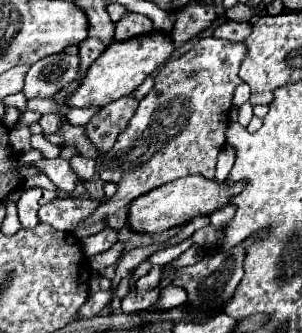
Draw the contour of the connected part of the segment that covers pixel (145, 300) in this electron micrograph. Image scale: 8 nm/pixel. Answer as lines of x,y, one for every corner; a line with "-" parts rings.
133,287
121,299
121,309
123,309
123,313
125,314
135,313
135,311
147,309
155,301
157,301
157,289
153,289
153,291
139,291
139,289

